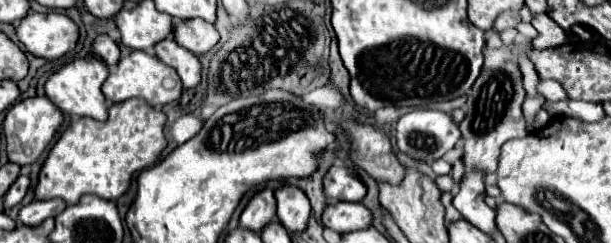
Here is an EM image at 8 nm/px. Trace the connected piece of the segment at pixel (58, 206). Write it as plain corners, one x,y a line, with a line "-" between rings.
48,199
48,201
32,201
26,207
20,209
20,223
24,225
40,225
44,219
48,217
56,217
58,213
62,213
62,209
66,207
66,203
62,199

